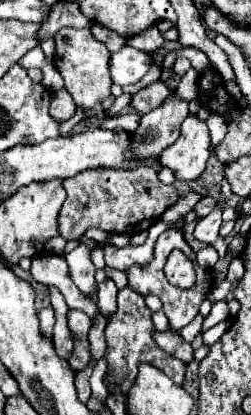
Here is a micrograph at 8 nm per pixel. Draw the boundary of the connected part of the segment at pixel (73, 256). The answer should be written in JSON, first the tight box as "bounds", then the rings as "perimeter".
{"bounds":[66,245,98,297],"perimeter":[[[78,245],[74,251],[66,255],[66,261],[70,265],[70,277],[76,283],[76,287],[86,297],[92,297],[98,291],[98,285],[94,279],[96,267],[90,261],[90,249],[86,245]]]}

